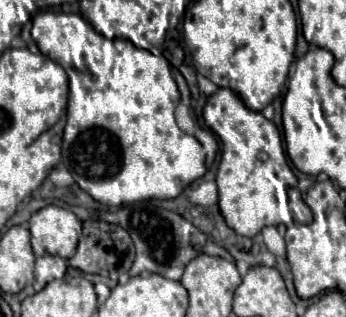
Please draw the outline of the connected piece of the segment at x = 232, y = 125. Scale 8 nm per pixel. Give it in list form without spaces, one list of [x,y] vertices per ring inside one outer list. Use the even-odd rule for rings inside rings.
[[[218,89],[212,97],[208,97],[206,107],[204,107],[204,121],[206,125],[214,131],[221,142],[222,151],[220,165],[218,165],[218,175],[216,175],[216,185],[220,193],[220,211],[228,223],[230,229],[234,229],[238,235],[244,237],[254,237],[260,233],[262,227],[266,225],[284,224],[286,231],[288,227],[296,223],[311,223],[313,215],[310,208],[302,199],[298,189],[298,179],[288,166],[287,157],[282,149],[282,139],[280,131],[272,121],[268,121],[262,113],[248,109],[240,97],[232,89]]]

